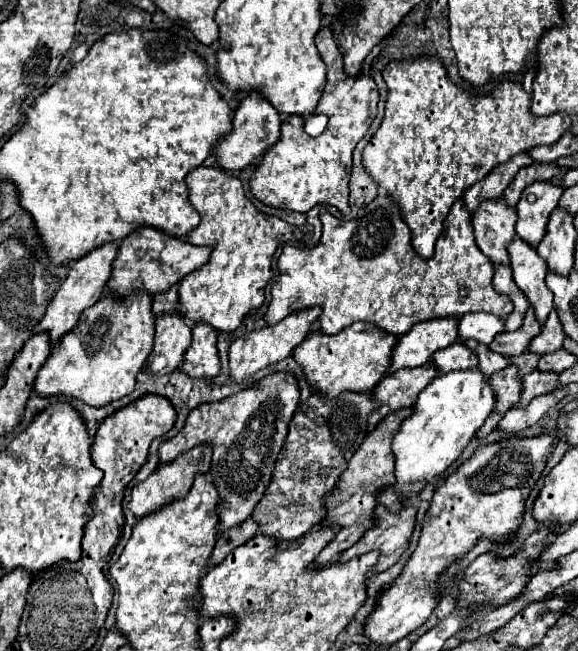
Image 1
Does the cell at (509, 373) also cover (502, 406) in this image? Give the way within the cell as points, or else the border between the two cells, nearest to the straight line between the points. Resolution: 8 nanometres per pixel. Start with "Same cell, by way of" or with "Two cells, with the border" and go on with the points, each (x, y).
Same cell, by way of (510, 390)

